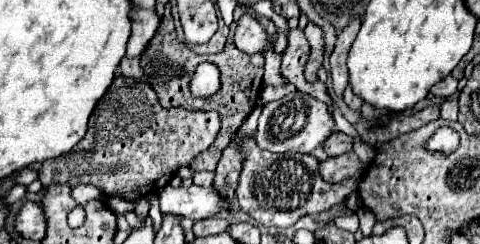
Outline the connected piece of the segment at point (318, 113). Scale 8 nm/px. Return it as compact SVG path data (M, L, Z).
M297 90L287 94L281 100L269 102L263 106L261 116L259 116L259 126L255 132L255 142L259 148L269 150L269 152L311 152L317 146L321 146L327 136L333 132L333 118L327 114L327 106L323 102L311 98L309 94L299 94Z

